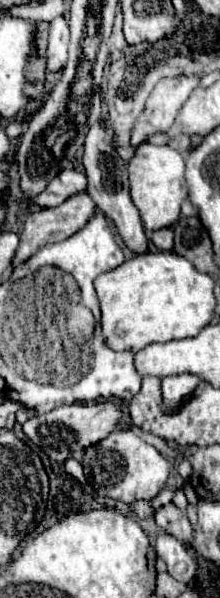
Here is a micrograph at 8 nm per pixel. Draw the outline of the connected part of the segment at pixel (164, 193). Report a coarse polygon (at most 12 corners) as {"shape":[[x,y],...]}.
{"shape":[[142,143],[128,163],[146,231],[170,227],[188,197],[184,157]]}

